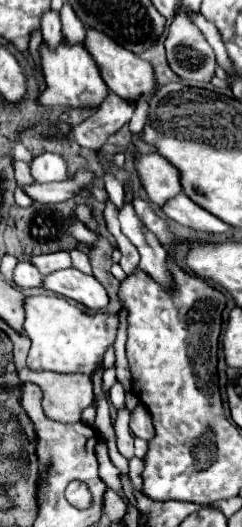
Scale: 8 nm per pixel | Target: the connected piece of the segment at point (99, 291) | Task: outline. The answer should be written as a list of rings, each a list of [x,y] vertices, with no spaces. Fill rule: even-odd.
[[[68,268],[68,270],[58,270],[50,276],[44,278],[44,288],[76,300],[80,304],[84,304],[86,308],[92,310],[100,310],[108,304],[108,294],[106,288],[90,274],[84,274],[76,268]]]

